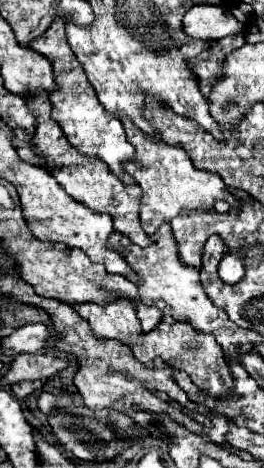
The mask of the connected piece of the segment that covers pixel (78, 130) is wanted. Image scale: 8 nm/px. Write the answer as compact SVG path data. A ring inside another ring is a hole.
M55 19L53 25L45 31L45 35L33 39L29 47L45 55L53 63L53 73L55 73L55 81L59 89L53 95L49 95L49 99L53 105L53 117L61 125L67 141L79 153L105 161L109 165L109 171L115 173L125 185L135 185L135 179L123 169L123 165L133 159L135 149L125 137L123 123L117 121L113 115L109 115L105 107L101 107L97 93L93 91L93 85L89 83L89 79L85 79L85 71L81 63L77 63L77 57L73 55L73 51L69 51L69 45L65 39L65 21Z

